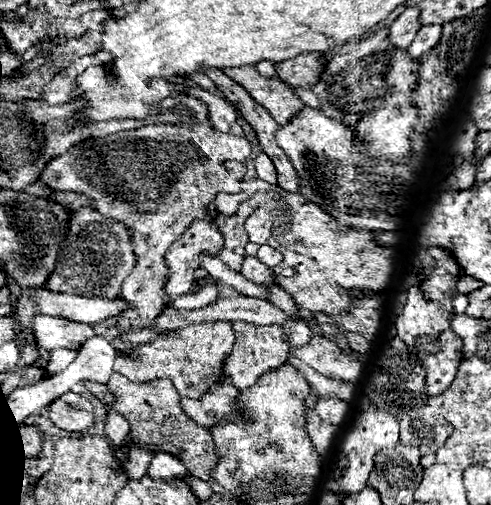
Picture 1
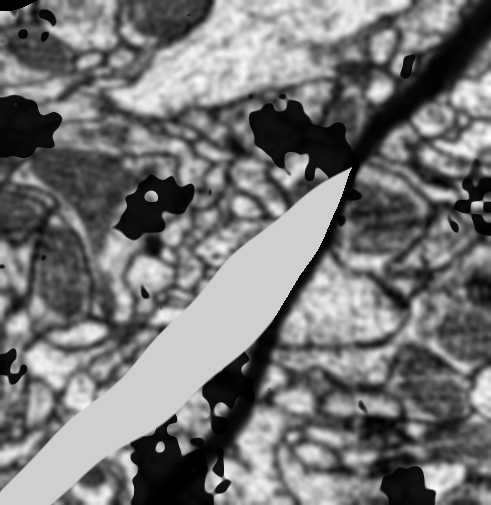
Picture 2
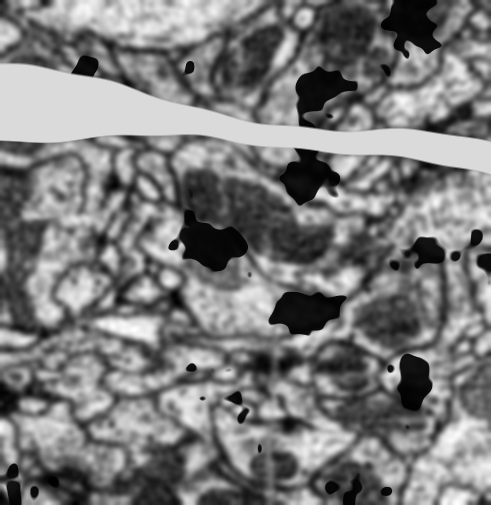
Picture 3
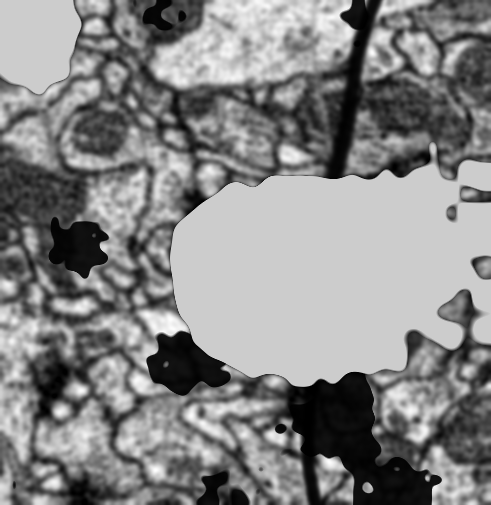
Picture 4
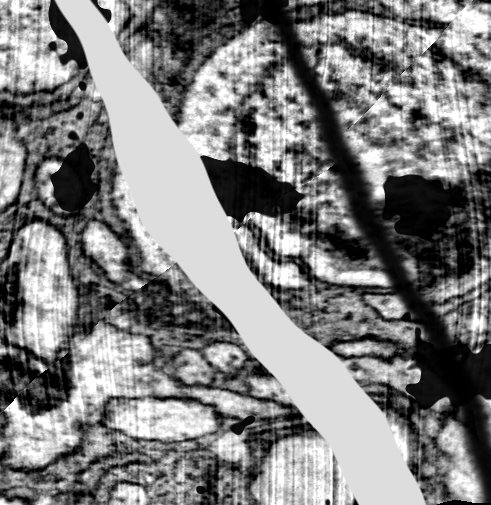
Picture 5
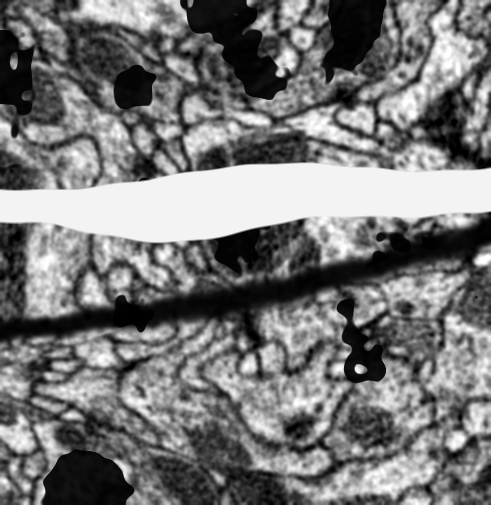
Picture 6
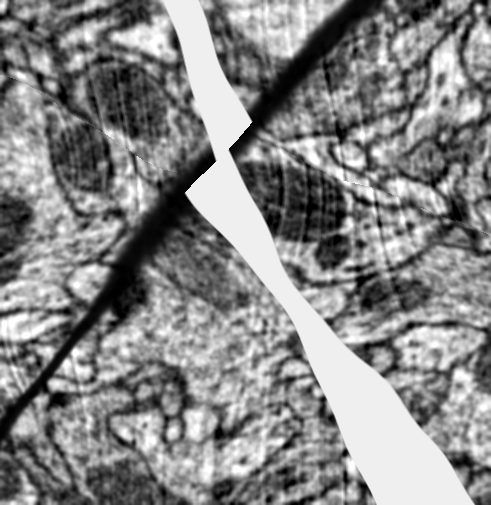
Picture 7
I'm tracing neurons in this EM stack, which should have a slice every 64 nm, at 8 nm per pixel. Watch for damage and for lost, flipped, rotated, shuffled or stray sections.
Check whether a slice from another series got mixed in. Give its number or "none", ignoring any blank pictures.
5

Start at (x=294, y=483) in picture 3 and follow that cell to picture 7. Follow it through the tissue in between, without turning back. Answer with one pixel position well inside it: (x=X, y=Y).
(x=215, y=472)

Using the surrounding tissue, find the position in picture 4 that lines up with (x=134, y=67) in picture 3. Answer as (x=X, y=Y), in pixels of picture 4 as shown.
(x=208, y=117)

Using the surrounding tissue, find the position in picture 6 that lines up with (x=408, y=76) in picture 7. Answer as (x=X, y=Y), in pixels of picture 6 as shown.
(x=411, y=40)

